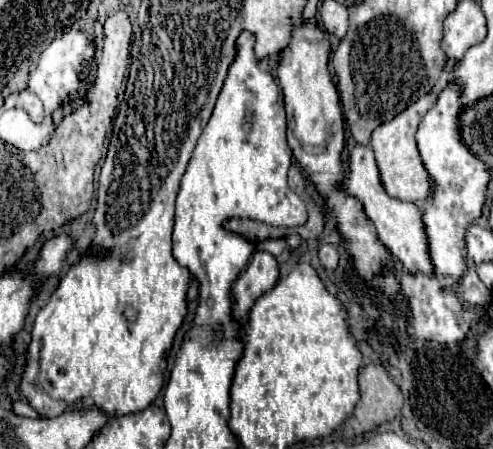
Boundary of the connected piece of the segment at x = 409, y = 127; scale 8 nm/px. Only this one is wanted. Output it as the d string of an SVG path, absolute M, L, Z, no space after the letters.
M428 92L426 96L422 96L420 100L410 104L404 112L400 112L394 120L380 124L372 132L372 140L370 140L386 192L394 198L414 202L420 206L424 204L424 200L428 200L428 196L432 196L432 180L430 180L430 176L428 176L428 172L420 160L420 152L418 152L414 134L418 130L420 120L432 108L432 104L436 104L436 100L438 100L438 92Z

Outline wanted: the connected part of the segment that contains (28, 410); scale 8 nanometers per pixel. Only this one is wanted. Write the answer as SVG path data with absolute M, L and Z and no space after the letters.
M16 400L14 404L12 404L12 412L16 412L18 416L28 416L28 418L40 418L40 414L28 404L28 402L24 402L24 400Z

